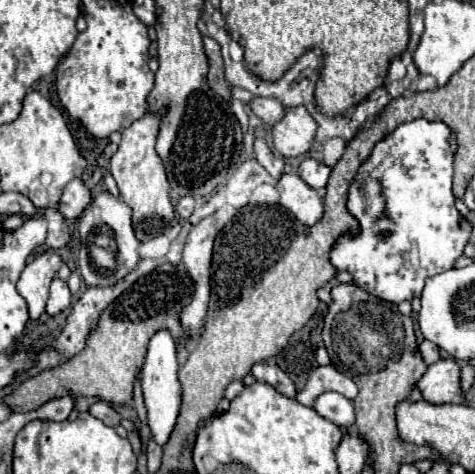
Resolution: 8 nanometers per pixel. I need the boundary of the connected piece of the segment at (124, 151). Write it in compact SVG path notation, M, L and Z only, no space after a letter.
M164 111L146 113L142 119L134 121L128 129L124 129L120 147L110 159L110 173L120 189L120 199L132 209L132 227L136 239L142 243L156 235L166 233L174 221L174 207L168 197L166 171L154 149L162 115Z

